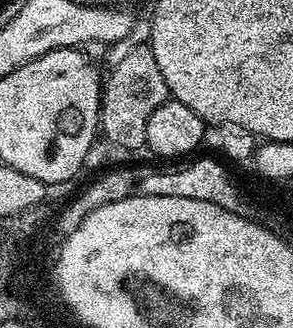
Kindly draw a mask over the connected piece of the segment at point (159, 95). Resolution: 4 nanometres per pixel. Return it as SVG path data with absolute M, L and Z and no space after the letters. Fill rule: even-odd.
M133 44L118 65L112 67L101 90L100 128L101 134L114 145L128 151L136 151L146 145L146 123L159 105L170 97L166 79L154 61L149 44Z

